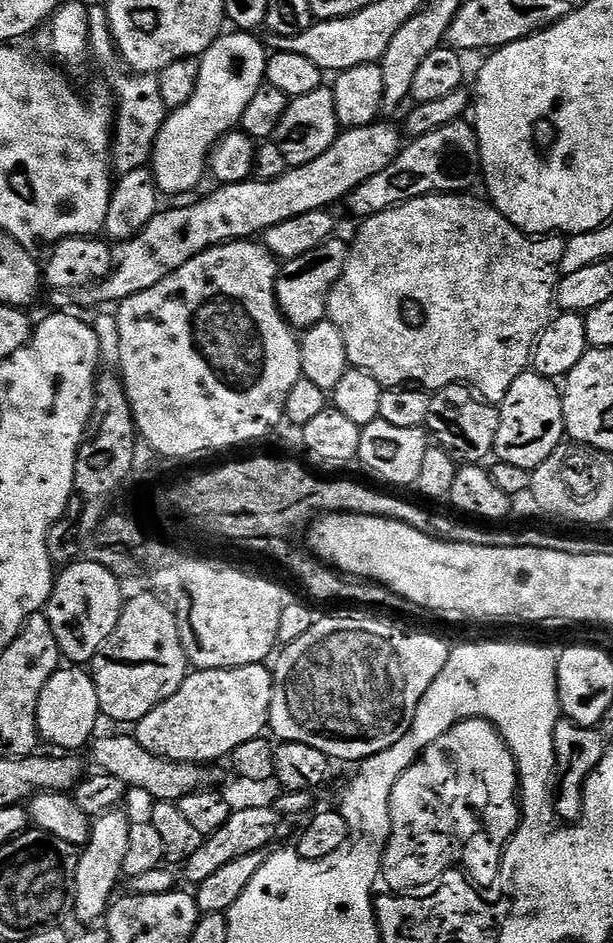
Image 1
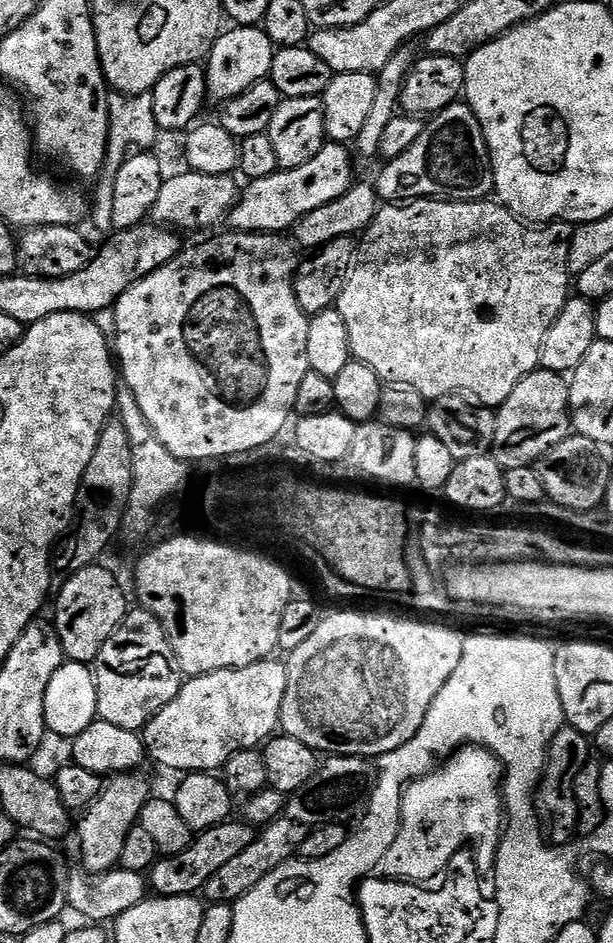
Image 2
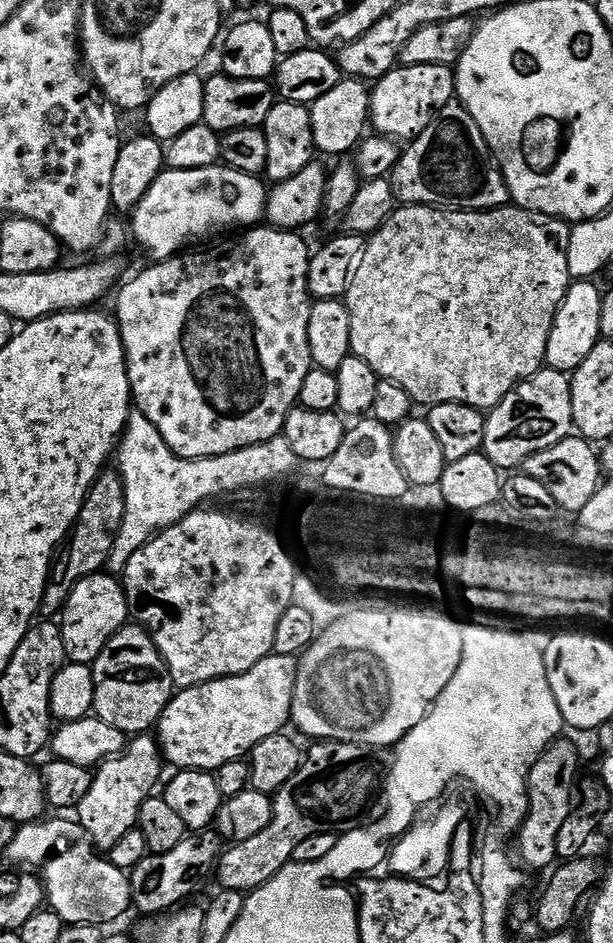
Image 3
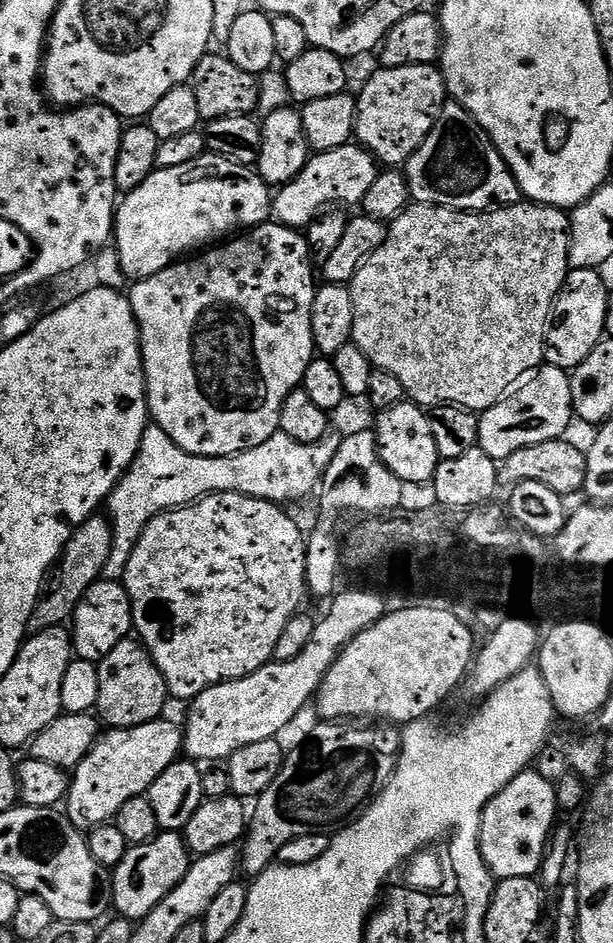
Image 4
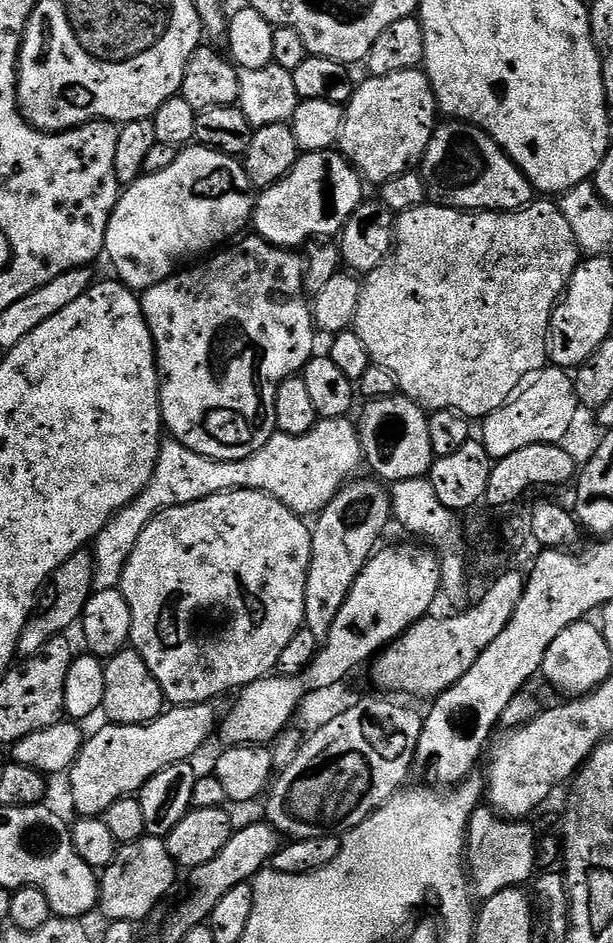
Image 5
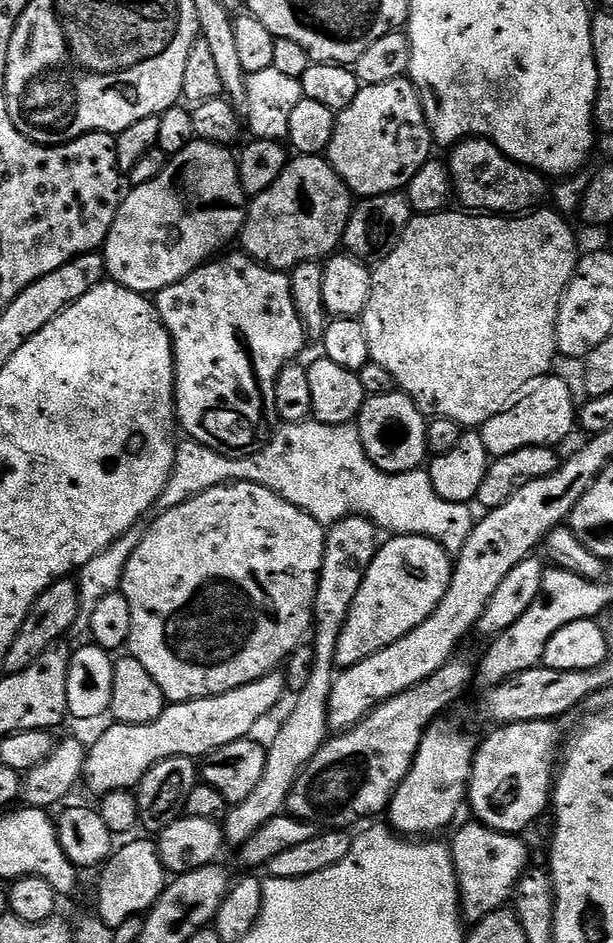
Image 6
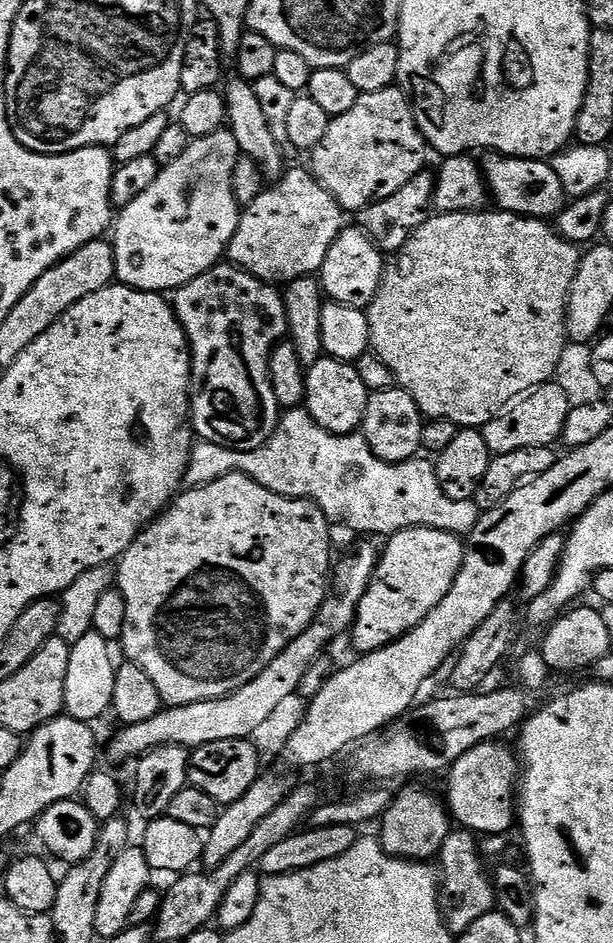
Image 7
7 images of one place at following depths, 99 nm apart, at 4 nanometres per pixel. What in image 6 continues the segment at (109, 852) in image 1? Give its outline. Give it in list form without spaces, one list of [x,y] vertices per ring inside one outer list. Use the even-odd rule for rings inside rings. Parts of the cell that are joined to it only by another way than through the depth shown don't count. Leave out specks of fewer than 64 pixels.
[[[273,670],[261,680],[254,681],[253,684],[238,686],[226,694],[217,696],[207,696],[201,700],[187,700],[181,704],[169,703],[165,707],[164,713],[154,722],[145,724],[118,724],[109,723],[109,728],[93,742],[92,748],[87,749],[84,758],[84,774],[82,777],[83,787],[88,787],[96,798],[105,796],[108,792],[122,790],[123,788],[132,790],[139,785],[140,779],[155,764],[162,762],[166,758],[175,756],[190,756],[193,758],[203,758],[209,752],[214,751],[218,746],[226,746],[230,742],[238,742],[253,735],[252,727],[286,696],[286,685],[283,675],[279,671]]]

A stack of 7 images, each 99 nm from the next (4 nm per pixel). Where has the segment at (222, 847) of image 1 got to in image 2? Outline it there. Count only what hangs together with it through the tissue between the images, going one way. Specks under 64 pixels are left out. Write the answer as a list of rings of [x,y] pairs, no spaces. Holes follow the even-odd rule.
[[[225,822],[199,833],[189,848],[182,850],[182,854],[157,859],[150,869],[151,891],[157,896],[191,896],[199,893],[204,883],[214,878],[219,868],[226,866],[226,862],[230,862],[237,854],[242,854],[242,850],[246,850],[246,846],[256,840],[258,832],[252,824],[232,823]]]

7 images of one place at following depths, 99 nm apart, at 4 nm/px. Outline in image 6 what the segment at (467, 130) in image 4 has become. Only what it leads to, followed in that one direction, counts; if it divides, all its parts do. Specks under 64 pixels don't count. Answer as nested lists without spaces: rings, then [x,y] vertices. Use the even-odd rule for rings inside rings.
[[[469,138],[461,140],[446,156],[448,177],[452,180],[452,190],[455,199],[461,200],[465,209],[476,214],[499,214],[513,217],[517,214],[527,214],[539,209],[544,195],[549,195],[545,177],[539,172],[515,164],[508,156],[503,156],[488,140]]]

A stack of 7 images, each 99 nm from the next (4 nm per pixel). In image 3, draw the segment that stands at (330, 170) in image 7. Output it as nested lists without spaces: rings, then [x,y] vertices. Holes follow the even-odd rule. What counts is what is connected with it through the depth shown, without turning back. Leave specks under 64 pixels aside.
[[[397,66],[375,81],[371,89],[370,124],[381,136],[397,142],[416,139],[456,96],[456,73],[449,66]]]

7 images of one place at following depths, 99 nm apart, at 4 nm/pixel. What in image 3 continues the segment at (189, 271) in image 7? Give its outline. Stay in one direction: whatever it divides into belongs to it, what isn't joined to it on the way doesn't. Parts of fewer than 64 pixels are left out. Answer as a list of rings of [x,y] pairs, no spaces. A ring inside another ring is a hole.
[[[223,163],[202,170],[165,170],[146,190],[146,198],[130,213],[130,236],[148,251],[148,260],[159,262],[179,256],[199,240],[208,240],[231,228],[247,230],[265,219],[269,189],[260,176],[251,176]]]

